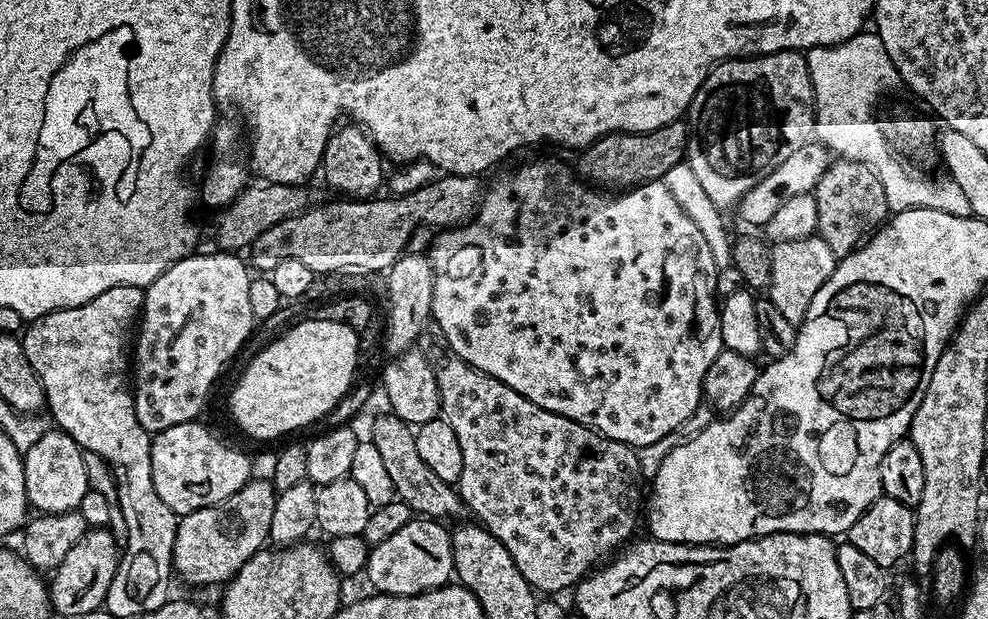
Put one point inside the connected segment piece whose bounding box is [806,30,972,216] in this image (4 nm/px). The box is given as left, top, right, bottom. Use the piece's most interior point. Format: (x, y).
(847, 78)

